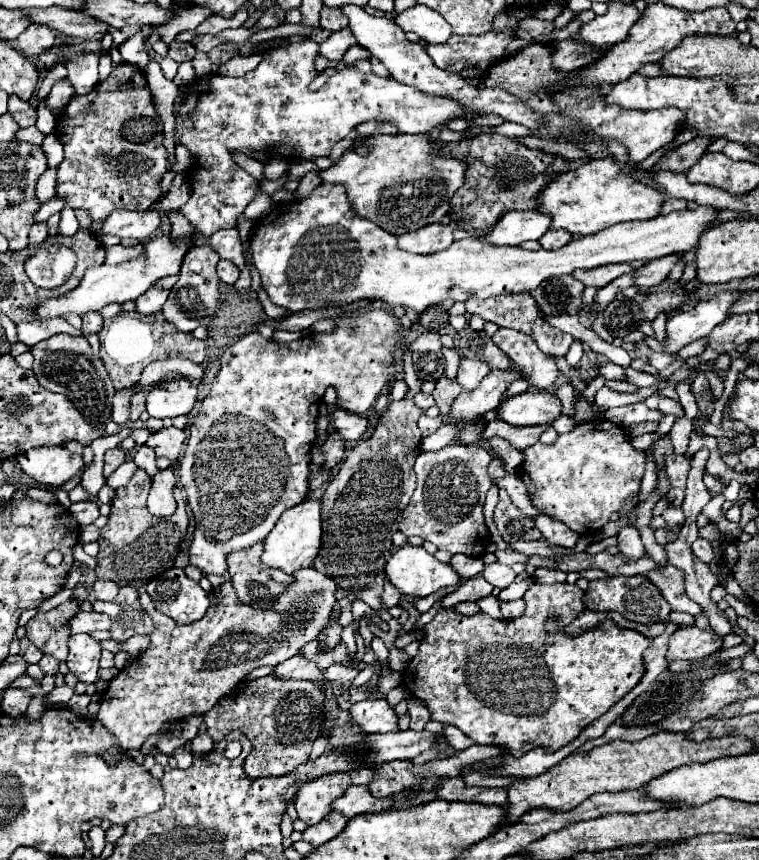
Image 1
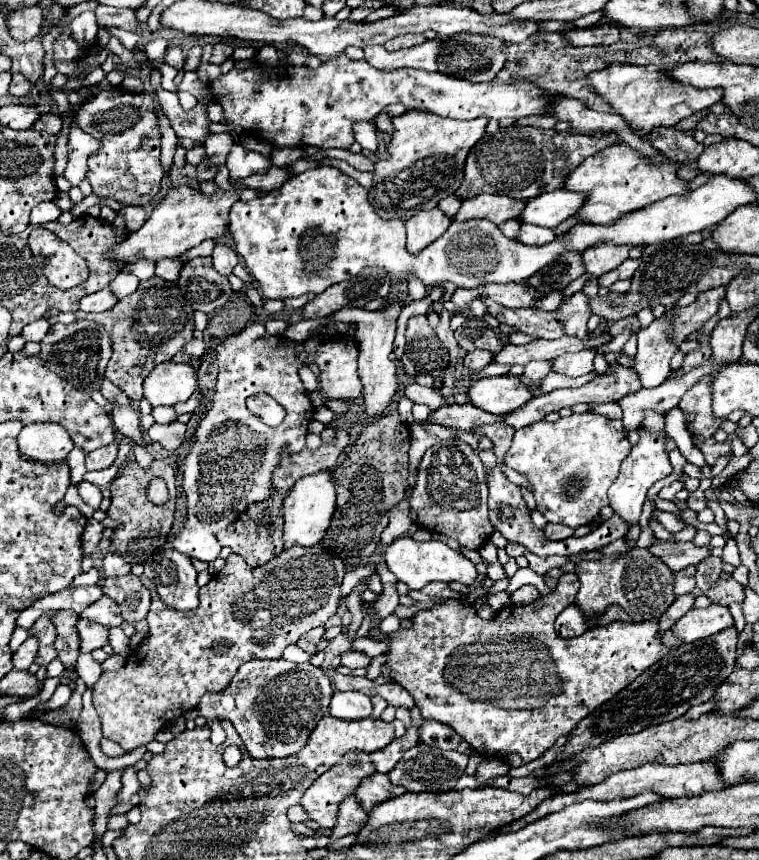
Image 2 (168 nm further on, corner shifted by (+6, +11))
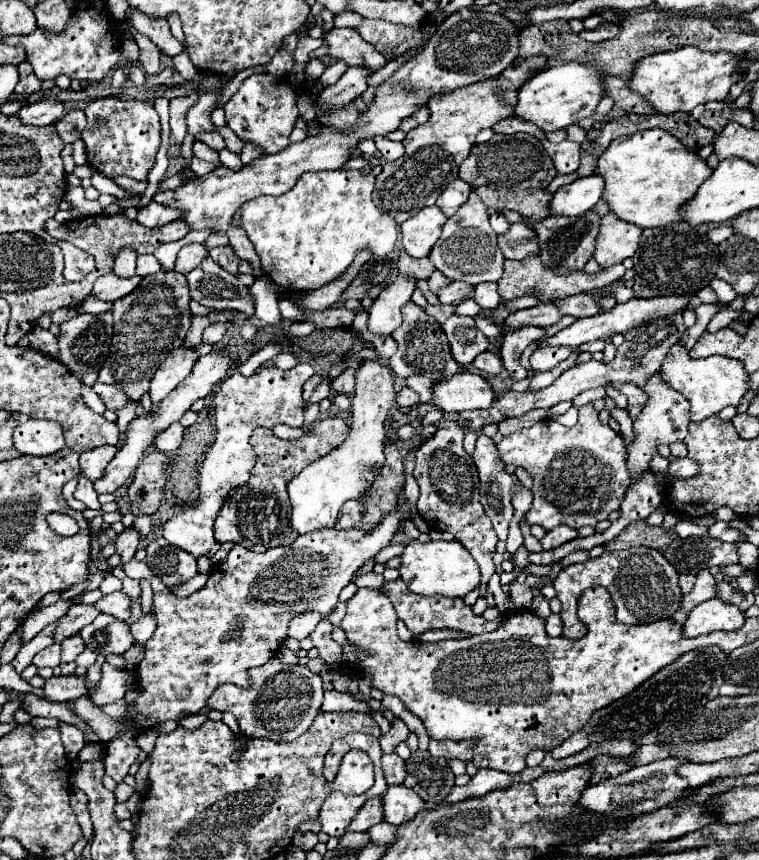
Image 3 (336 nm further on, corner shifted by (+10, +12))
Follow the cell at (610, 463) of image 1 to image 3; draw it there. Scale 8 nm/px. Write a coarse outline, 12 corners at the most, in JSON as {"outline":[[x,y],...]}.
{"outline":[[592,404],[496,446],[534,478],[528,524],[594,526],[628,490]]}

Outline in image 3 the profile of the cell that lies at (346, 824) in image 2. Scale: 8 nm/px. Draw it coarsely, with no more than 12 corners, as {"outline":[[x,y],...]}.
{"outline":[[370,798],[348,824],[348,832],[364,832],[382,822],[380,798]]}

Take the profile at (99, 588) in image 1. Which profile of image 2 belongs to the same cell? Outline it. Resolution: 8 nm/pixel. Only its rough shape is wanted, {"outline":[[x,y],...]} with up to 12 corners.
{"outline":[[120,553],[104,557],[104,577],[130,573],[132,565]]}

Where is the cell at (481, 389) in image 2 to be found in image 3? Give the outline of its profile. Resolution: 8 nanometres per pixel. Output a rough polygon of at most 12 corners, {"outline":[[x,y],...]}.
{"outline":[[474,372],[440,380],[432,402],[444,412],[488,410],[490,382]]}

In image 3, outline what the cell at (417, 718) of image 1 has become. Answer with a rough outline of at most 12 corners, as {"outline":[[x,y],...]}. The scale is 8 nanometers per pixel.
{"outline":[[394,752],[382,756],[388,784],[402,784],[404,760]]}

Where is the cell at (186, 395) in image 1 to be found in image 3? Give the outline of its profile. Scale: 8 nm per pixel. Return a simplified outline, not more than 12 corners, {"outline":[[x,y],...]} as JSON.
{"outline":[[176,348],[150,380],[152,408],[186,378],[198,360]]}

